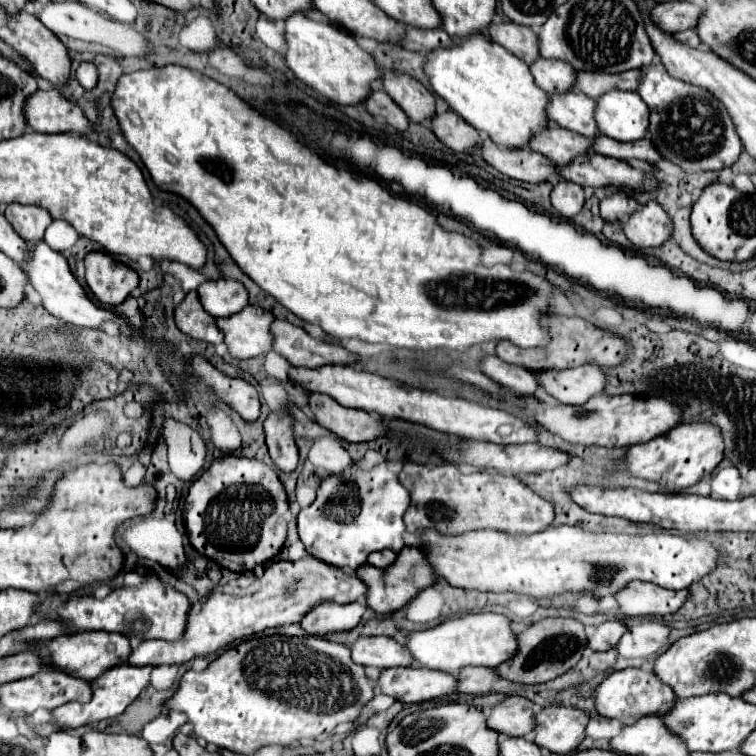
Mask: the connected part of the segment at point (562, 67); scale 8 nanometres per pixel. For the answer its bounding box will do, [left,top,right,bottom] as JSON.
[530,57,576,93]

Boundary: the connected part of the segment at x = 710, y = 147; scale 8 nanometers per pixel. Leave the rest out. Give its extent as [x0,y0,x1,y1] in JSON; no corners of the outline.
[636,63,742,173]

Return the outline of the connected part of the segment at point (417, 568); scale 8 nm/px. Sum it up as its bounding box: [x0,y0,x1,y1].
[358,547,440,615]

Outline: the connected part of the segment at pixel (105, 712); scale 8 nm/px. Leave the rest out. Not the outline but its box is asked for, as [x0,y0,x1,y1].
[52,665,152,729]

